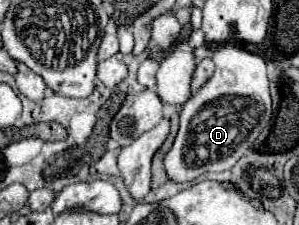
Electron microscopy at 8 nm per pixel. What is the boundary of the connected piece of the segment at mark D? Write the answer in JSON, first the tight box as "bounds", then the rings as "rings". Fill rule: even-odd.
{"bounds":[165,43,273,181],"rings":[[[227,43],[213,53],[213,61],[213,77],[181,109],[181,127],[165,157],[165,169],[173,181],[193,181],[203,173],[231,169],[273,119],[263,57]]]}

